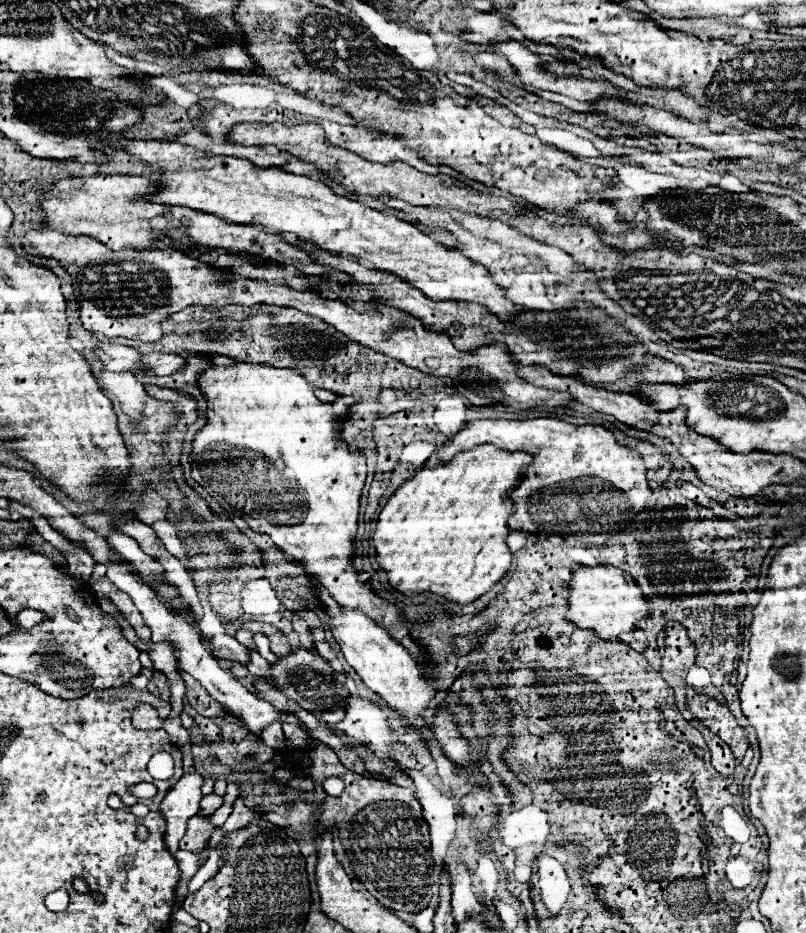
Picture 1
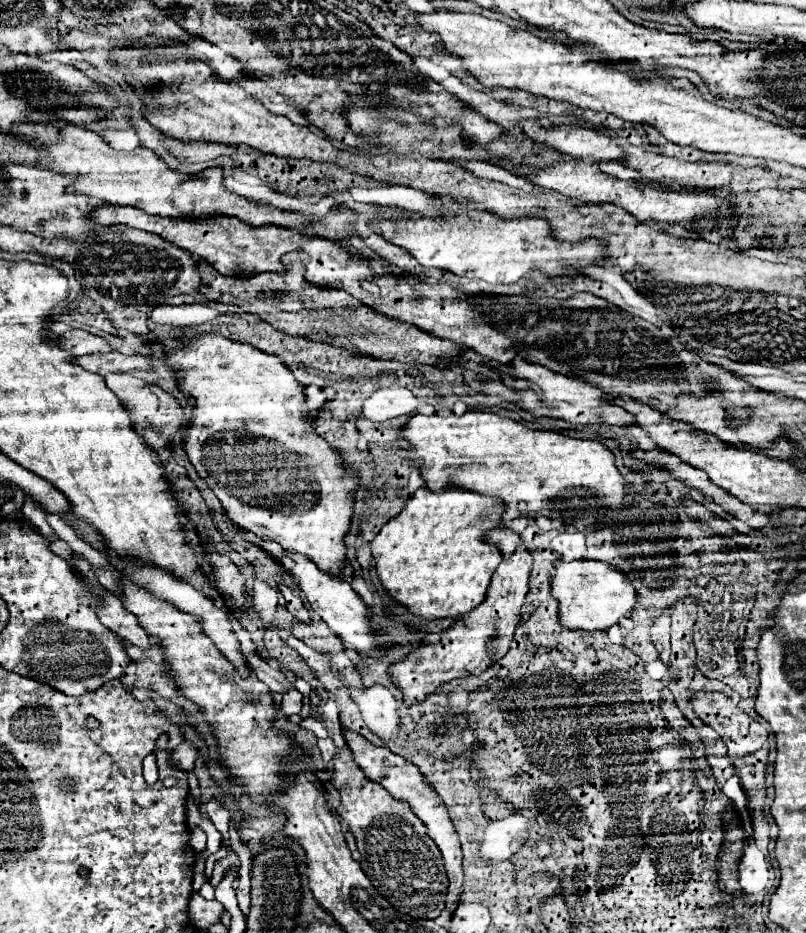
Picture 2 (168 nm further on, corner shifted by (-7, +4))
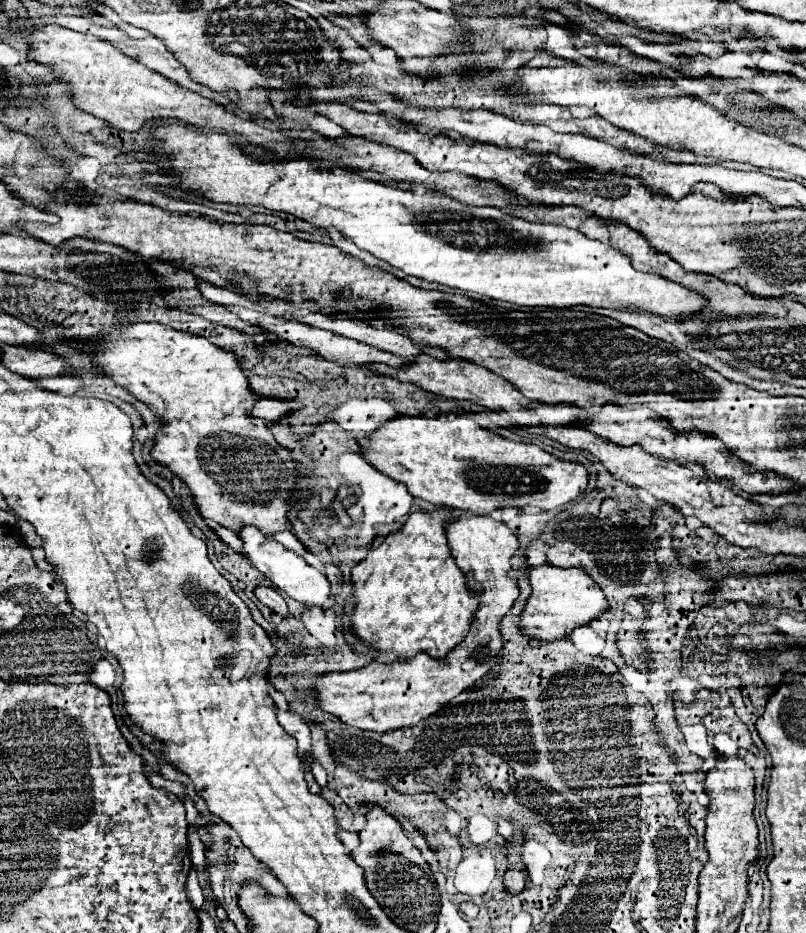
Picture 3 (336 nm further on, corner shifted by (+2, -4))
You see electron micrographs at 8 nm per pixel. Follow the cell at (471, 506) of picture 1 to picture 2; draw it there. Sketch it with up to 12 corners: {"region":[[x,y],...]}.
{"region":[[419,488],[371,542],[385,592],[425,620],[483,602],[503,504]]}

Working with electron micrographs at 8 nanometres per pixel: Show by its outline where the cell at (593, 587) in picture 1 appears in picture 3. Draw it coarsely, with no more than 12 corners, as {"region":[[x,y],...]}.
{"region":[[530,568],[520,630],[566,638],[608,610],[578,568]]}

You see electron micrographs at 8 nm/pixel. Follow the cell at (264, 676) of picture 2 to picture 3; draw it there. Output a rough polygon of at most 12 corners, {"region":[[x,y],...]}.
{"region":[[276,708],[282,728],[296,738],[298,756],[310,756],[310,730],[300,714]]}

